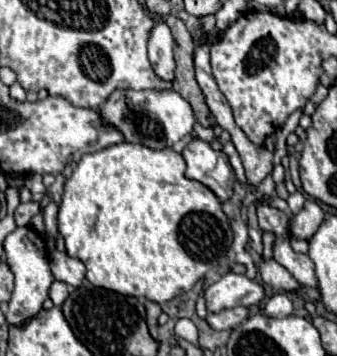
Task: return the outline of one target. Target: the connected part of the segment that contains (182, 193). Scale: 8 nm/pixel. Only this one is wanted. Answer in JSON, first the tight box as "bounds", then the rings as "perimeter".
{"bounds":[59,142,233,304],"perimeter":[[[119,142],[105,150],[85,154],[75,166],[71,178],[65,182],[59,208],[59,234],[65,240],[67,254],[85,264],[85,276],[93,286],[163,304],[191,290],[213,268],[213,260],[215,266],[219,264],[229,242],[233,244],[229,218],[207,186],[185,176],[183,164],[183,156],[171,148],[149,150],[141,144]]]}

